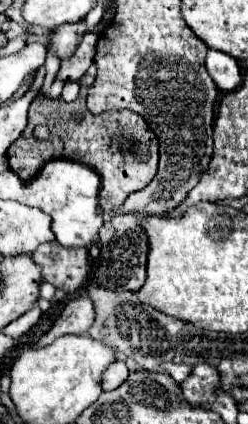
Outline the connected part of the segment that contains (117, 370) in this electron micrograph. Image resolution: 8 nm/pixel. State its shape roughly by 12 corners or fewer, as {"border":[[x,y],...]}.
{"border":[[122,359],[114,361],[102,375],[102,389],[114,391],[130,371]]}

